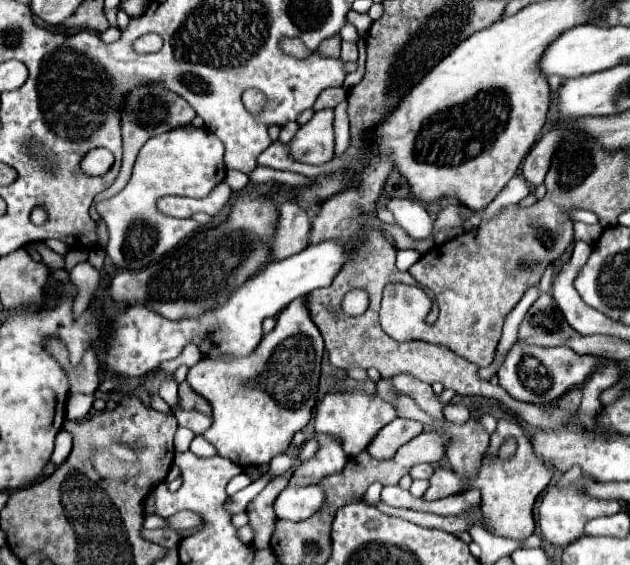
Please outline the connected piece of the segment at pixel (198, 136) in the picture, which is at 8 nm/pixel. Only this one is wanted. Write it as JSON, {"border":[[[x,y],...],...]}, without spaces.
{"border":[[[175,128],[171,132],[165,132],[161,136],[155,136],[145,142],[145,146],[139,150],[139,156],[133,166],[133,176],[127,182],[127,186],[115,194],[109,200],[103,200],[101,208],[101,218],[107,222],[109,230],[109,242],[105,246],[107,256],[113,260],[115,266],[125,268],[125,270],[141,270],[153,262],[157,262],[165,252],[173,250],[183,238],[195,234],[199,230],[199,222],[195,220],[177,220],[163,216],[157,210],[157,200],[161,196],[207,196],[219,182],[225,180],[225,164],[223,164],[223,142],[209,130],[203,128]]]}

